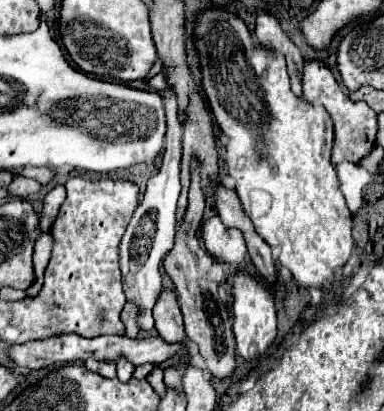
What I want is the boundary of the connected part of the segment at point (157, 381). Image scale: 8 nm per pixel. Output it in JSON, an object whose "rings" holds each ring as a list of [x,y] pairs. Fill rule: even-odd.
{"rings":[[[154,367],[148,375],[146,375],[146,381],[152,385],[152,389],[158,393],[158,395],[164,395],[166,393],[166,385],[164,385],[164,371],[160,367]]]}

